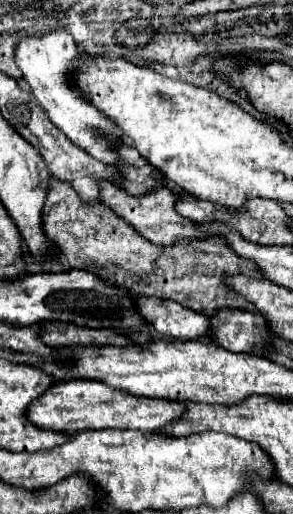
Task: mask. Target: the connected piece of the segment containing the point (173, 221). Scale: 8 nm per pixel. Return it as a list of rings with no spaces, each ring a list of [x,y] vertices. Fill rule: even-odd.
[[[99,182],[101,202],[105,206],[109,206],[119,218],[125,218],[125,222],[129,222],[137,230],[137,234],[141,234],[145,240],[149,240],[157,246],[171,246],[173,242],[177,242],[181,238],[191,238],[191,240],[203,238],[203,234],[199,234],[199,230],[193,226],[191,220],[181,218],[175,212],[175,202],[177,202],[175,190],[179,190],[175,184],[157,186],[157,190],[151,190],[151,194],[143,194],[141,198],[135,198],[135,196],[127,194],[125,190],[117,188],[113,182]]]

